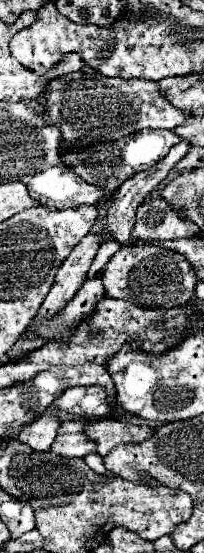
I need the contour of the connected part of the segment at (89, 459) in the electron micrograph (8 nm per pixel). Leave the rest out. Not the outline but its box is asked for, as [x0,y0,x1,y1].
[84,453,114,477]

